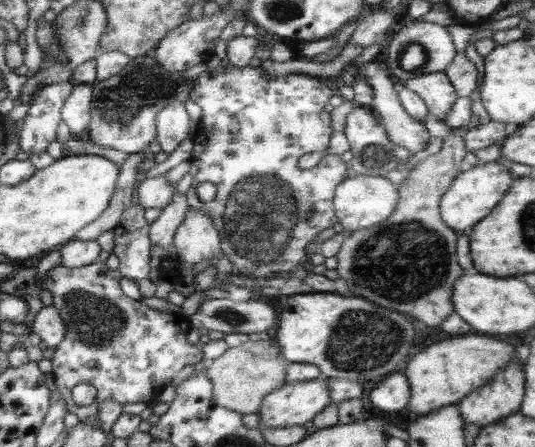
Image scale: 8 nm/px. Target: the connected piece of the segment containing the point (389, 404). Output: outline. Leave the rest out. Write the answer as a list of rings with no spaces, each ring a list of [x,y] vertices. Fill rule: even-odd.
[[[399,372],[386,376],[375,388],[367,388],[366,392],[372,408],[385,412],[401,410],[409,402],[409,384]]]

